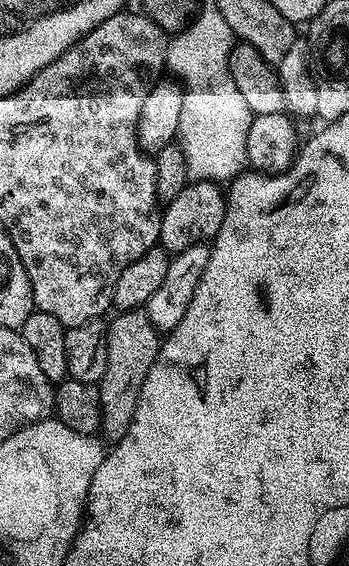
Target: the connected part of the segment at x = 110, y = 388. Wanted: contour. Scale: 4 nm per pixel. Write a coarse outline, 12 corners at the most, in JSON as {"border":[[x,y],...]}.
{"border":[[146,310],[107,323],[101,435],[129,433],[161,346]]}

